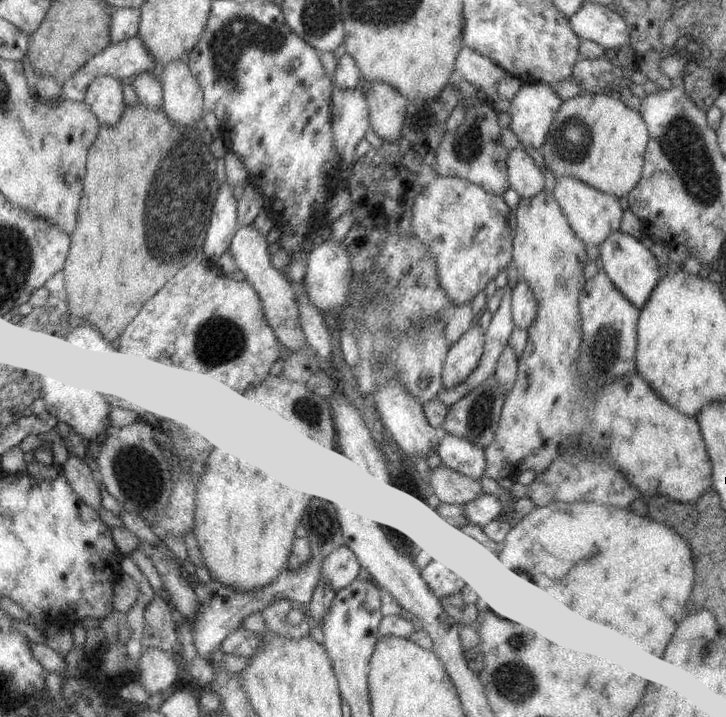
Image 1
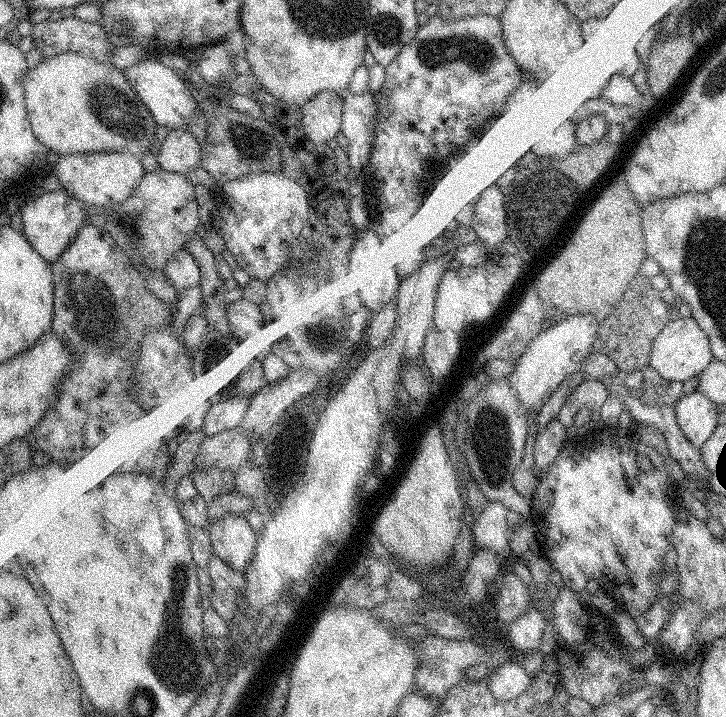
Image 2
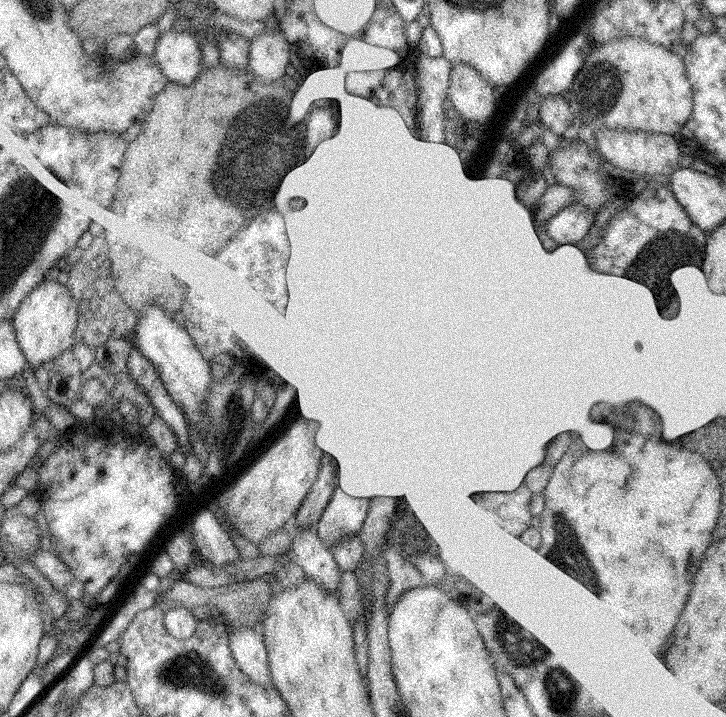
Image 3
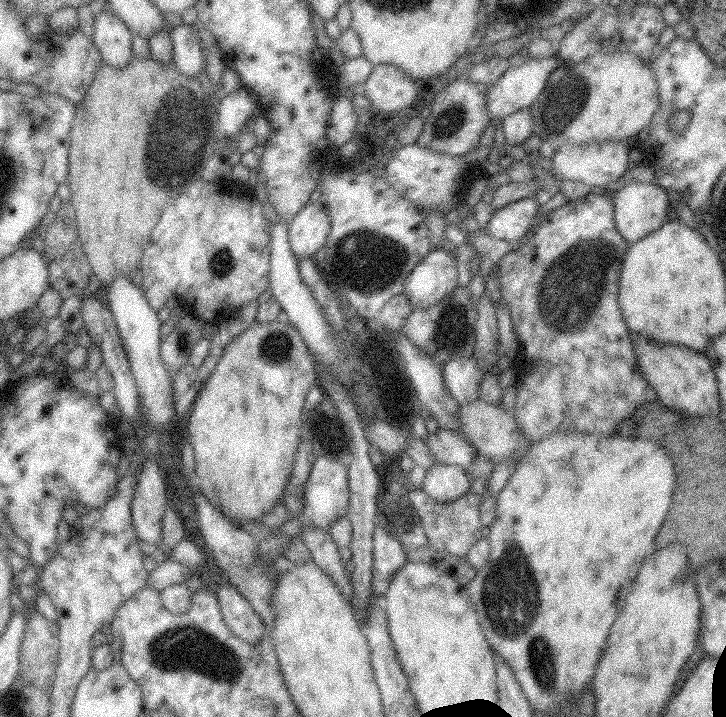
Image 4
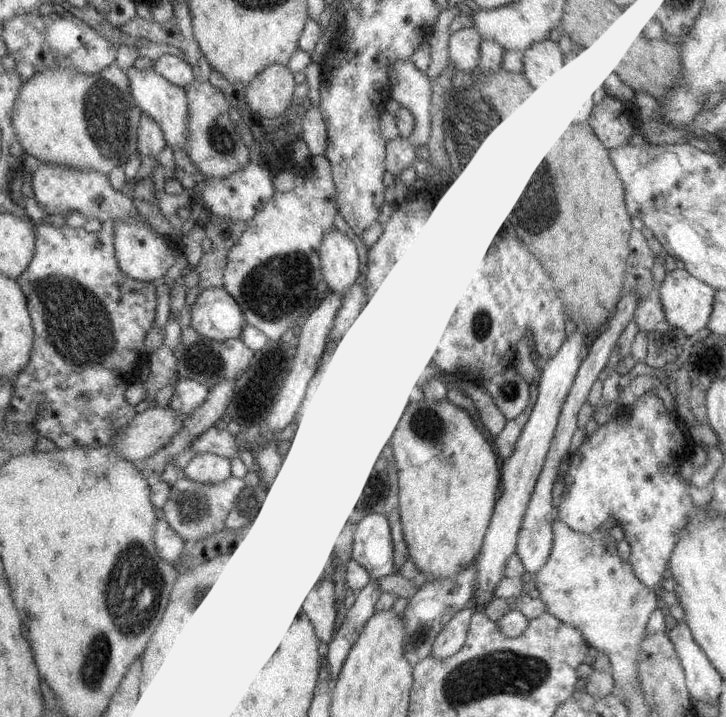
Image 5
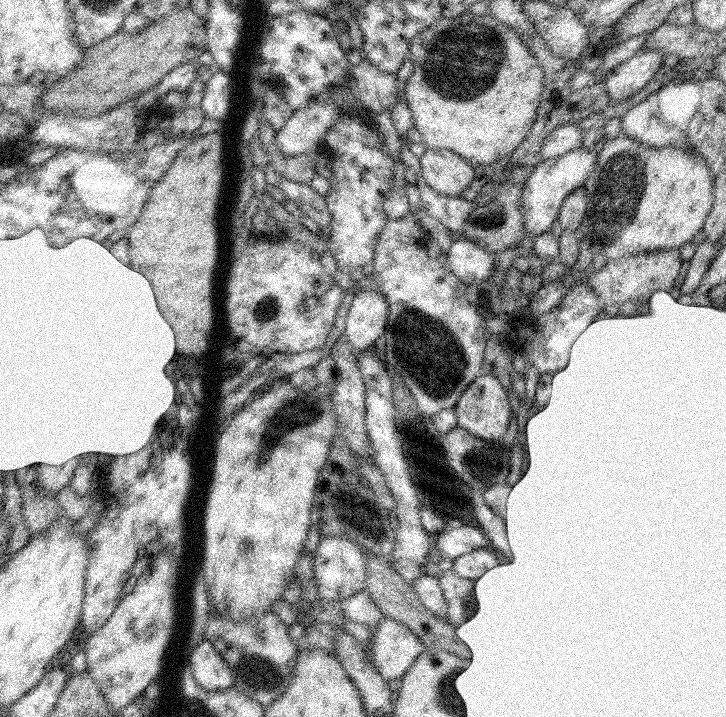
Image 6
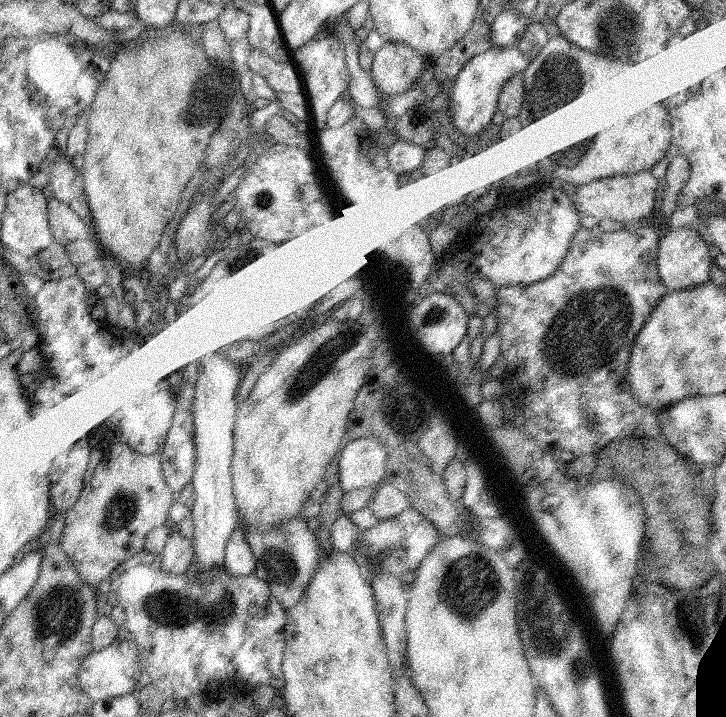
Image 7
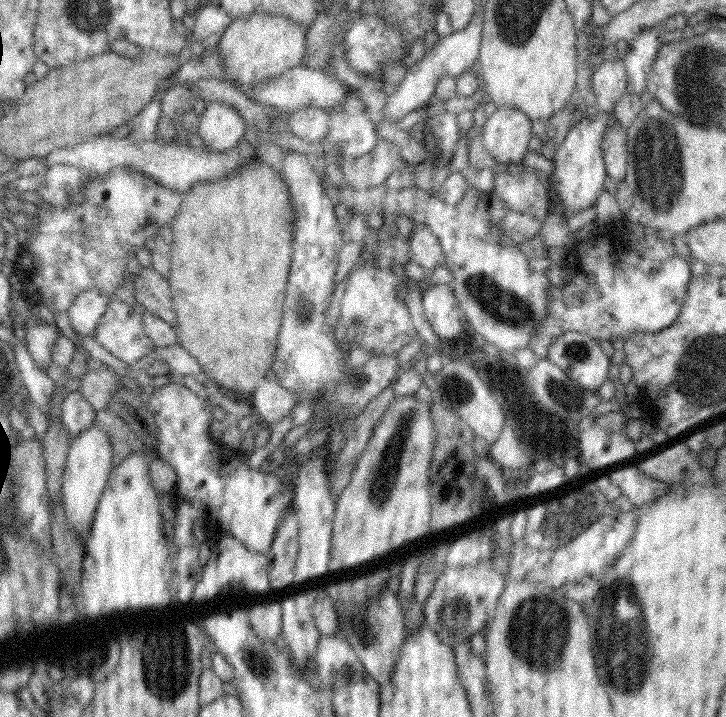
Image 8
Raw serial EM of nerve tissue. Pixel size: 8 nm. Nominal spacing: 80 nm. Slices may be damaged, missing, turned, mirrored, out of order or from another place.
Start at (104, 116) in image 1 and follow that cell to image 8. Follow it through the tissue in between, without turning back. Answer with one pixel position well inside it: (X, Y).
(220, 127)

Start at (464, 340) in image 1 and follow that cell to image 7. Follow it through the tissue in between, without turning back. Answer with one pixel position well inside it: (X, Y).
(433, 321)

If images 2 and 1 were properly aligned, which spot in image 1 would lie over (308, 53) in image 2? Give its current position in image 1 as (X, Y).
(402, 49)

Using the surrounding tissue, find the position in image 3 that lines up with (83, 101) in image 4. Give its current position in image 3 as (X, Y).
(142, 132)

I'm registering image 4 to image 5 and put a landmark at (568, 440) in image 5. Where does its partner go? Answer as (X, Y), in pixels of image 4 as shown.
(120, 400)

